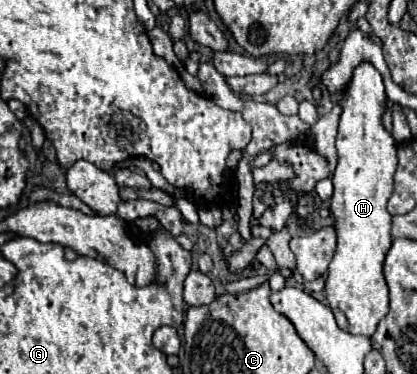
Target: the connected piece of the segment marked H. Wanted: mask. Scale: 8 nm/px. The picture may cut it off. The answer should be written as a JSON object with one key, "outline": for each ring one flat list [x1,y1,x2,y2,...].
{"outline":[[367,61,353,69,351,81,343,91,341,117,337,131,337,167,333,171,333,197,331,213,335,217,337,231,337,251,329,265,329,275,325,283,325,295,331,309,341,309,349,321,349,333,371,337,377,323,389,311,389,291,383,277,383,261,391,247,391,215,387,211,387,201,393,193,393,175,397,169,397,141,385,131,381,119,385,113,385,85,381,73]]}

